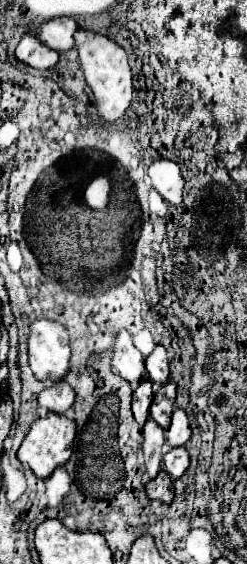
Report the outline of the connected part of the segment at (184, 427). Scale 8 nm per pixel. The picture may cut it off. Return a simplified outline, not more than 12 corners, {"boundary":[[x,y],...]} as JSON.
{"boundary":[[182,408],[172,412],[166,444],[184,446],[190,438],[190,422]]}

